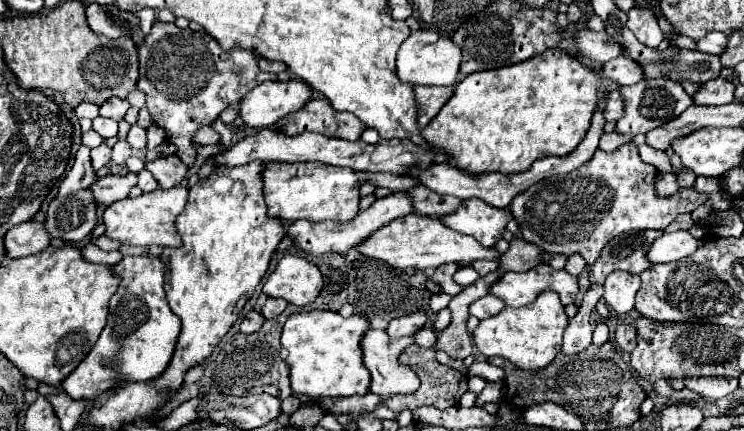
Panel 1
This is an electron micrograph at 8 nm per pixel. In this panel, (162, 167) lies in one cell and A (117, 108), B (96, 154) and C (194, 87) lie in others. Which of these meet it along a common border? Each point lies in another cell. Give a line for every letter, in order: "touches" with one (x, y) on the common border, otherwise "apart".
A: apart
B: apart
C: touches (181, 160)

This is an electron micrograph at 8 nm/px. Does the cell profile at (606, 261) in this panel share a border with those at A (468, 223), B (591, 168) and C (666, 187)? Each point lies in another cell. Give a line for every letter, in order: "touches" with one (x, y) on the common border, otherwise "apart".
A: apart
B: touches (622, 233)
C: apart

